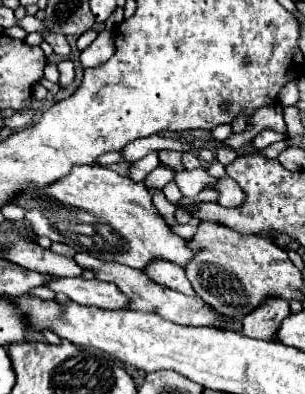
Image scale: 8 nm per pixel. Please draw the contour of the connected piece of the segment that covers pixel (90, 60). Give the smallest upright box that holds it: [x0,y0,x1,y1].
[81,29,115,68]

